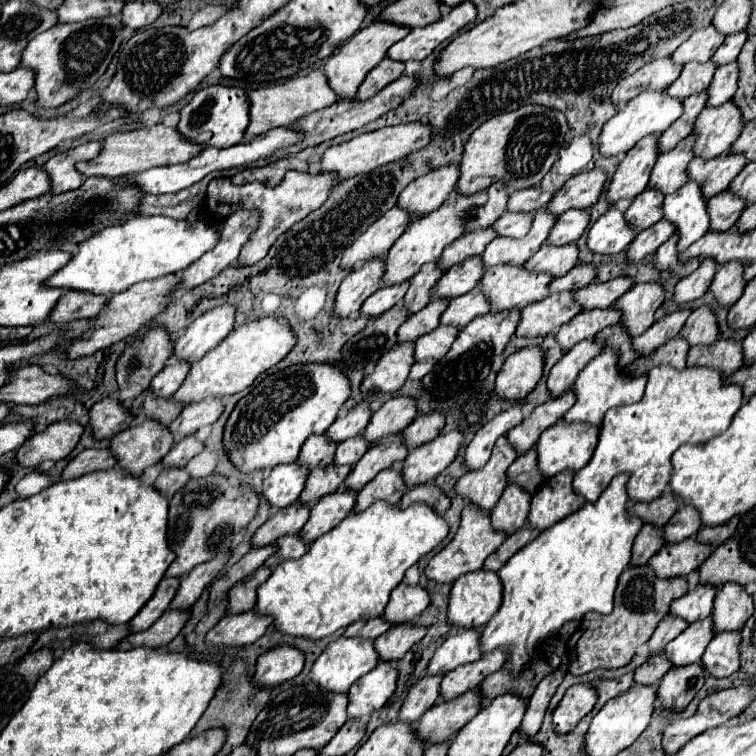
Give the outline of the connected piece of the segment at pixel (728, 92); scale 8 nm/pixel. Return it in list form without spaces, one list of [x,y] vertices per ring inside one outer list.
[[[732,62],[732,64],[724,64],[724,66],[718,66],[718,70],[714,72],[714,80],[708,88],[708,106],[720,106],[724,104],[728,98],[734,96],[738,88],[738,64]]]

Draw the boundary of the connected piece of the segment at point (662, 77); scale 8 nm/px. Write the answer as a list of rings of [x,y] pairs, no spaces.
[[[670,56],[652,60],[652,64],[646,64],[632,76],[620,80],[620,84],[612,92],[612,100],[618,108],[624,108],[628,100],[632,100],[636,94],[648,90],[648,88],[668,88],[682,72],[682,64],[676,64]]]

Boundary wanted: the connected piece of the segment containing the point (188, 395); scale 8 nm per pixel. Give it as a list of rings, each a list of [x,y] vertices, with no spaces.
[[[264,316],[252,322],[246,322],[242,326],[236,326],[204,360],[198,360],[190,366],[190,372],[184,380],[184,384],[174,392],[174,400],[180,400],[184,404],[192,404],[196,400],[204,400],[204,396],[232,396],[236,392],[242,392],[248,388],[262,372],[278,364],[286,354],[294,348],[296,336],[282,316]]]

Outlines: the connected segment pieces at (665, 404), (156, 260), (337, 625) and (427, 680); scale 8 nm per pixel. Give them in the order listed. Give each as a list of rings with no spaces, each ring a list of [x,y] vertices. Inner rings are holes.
[[[652,368],[648,372],[646,392],[640,402],[622,404],[622,408],[612,408],[606,412],[592,460],[574,474],[574,490],[584,494],[588,502],[594,502],[616,474],[628,472],[630,500],[652,502],[668,486],[672,454],[686,442],[702,444],[716,434],[722,434],[740,406],[742,388],[738,384],[724,384],[722,372],[716,368]]]
[[[136,216],[122,224],[108,226],[92,238],[78,244],[78,252],[72,260],[52,274],[46,284],[50,288],[68,288],[92,294],[110,296],[112,292],[122,292],[136,282],[154,280],[168,274],[178,274],[196,262],[204,252],[212,250],[218,242],[216,222],[188,222],[172,220],[168,216]]]
[[[376,500],[364,512],[352,512],[336,528],[314,540],[302,558],[282,560],[272,570],[270,578],[258,588],[256,610],[260,614],[274,616],[276,630],[290,636],[306,636],[312,640],[330,636],[360,618],[380,616],[388,604],[390,590],[402,582],[404,572],[416,564],[420,556],[426,556],[432,548],[436,548],[448,536],[448,532],[450,526],[446,520],[428,504],[414,502],[408,508],[400,508],[388,504],[386,500]]]
[[[424,676],[420,682],[416,682],[406,696],[398,720],[408,720],[408,722],[420,720],[420,716],[438,702],[442,678],[444,676]]]

